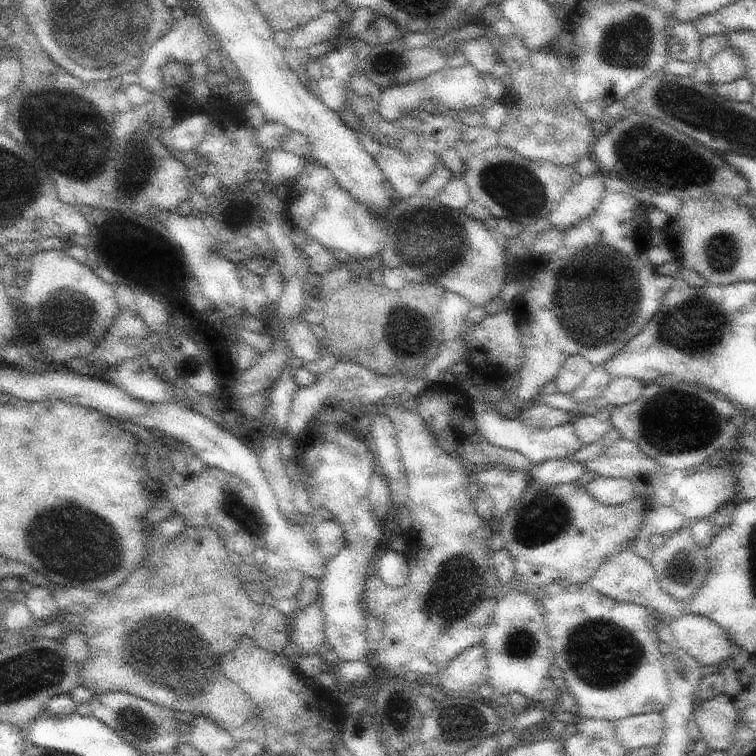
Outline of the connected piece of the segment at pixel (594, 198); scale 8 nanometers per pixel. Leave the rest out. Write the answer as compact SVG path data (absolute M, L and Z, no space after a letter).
M599 172L597 176L587 176L579 184L575 184L559 202L559 206L553 210L553 214L547 218L549 224L555 230L567 232L569 228L579 226L583 220L591 218L597 208L601 206L601 200L605 196L605 174Z

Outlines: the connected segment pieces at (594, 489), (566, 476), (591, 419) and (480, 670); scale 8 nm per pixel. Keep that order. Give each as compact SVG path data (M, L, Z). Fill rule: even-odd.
M595 476L585 486L585 490L595 500L599 500L605 506L623 506L623 504L627 504L627 502L631 502L631 500L637 498L637 494L633 494L633 490L631 490L631 484L627 480L623 480L623 478L613 480L613 478Z
M571 458L565 460L547 460L541 466L535 466L529 474L529 486L535 482L541 488L549 486L561 486L577 482L585 474L585 466L579 462L573 462Z
M603 408L603 410L593 410L589 414L583 414L583 416L579 414L571 426L575 430L575 436L583 442L583 446L591 446L597 440L601 440L605 432L613 428L611 412Z
M473 646L457 654L439 674L443 692L477 692L479 686L489 684L489 664L483 646Z

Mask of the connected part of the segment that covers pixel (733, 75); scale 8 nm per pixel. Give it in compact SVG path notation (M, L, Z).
M727 46L719 54L715 54L715 58L711 58L711 62L707 66L709 66L709 74L711 74L709 84L713 84L713 86L735 82L739 78L745 78L745 74L747 74L745 60L743 60L741 52L733 46Z

